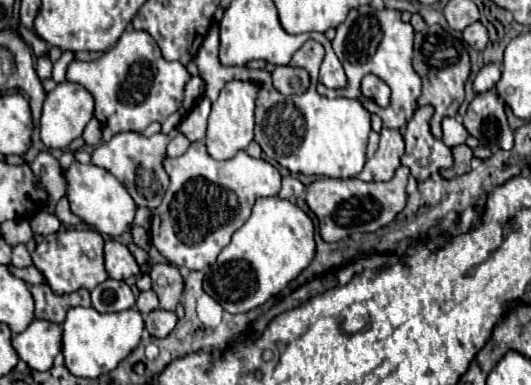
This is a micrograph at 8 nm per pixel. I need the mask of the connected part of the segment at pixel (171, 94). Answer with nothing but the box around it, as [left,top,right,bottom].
[66,29,190,141]

